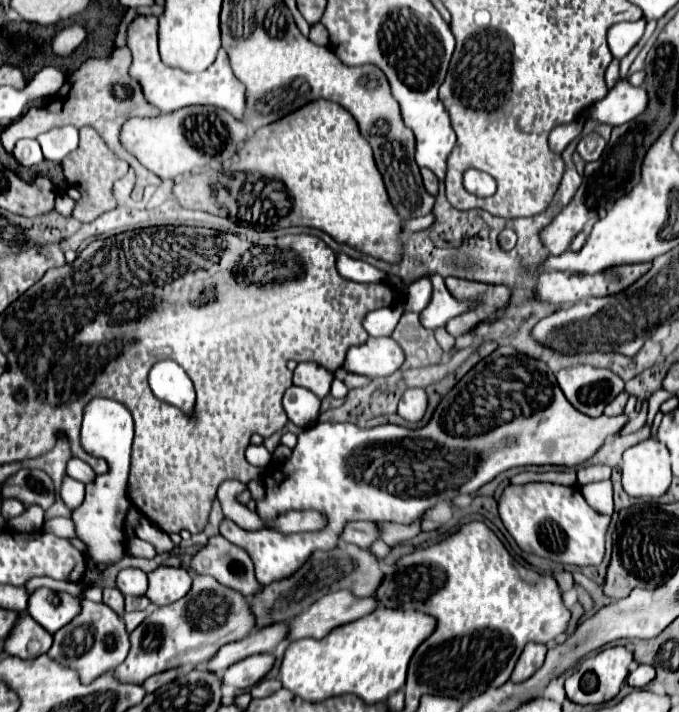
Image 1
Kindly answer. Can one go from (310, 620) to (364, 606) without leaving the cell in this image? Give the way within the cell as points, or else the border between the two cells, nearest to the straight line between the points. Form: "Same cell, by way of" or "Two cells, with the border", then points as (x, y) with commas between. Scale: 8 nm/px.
Same cell, by way of (328, 623)

